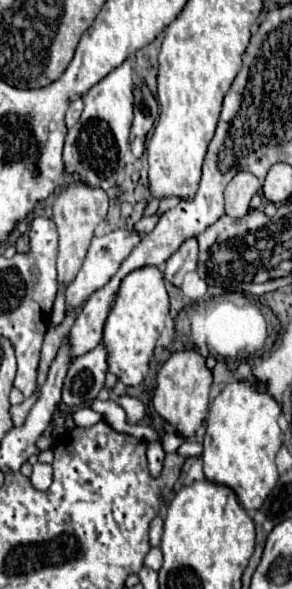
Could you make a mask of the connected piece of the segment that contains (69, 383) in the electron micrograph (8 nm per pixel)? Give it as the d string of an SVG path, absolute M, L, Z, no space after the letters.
M103 346L79 356L67 370L63 382L61 404L67 408L91 406L101 388L105 386L107 374L107 352Z

